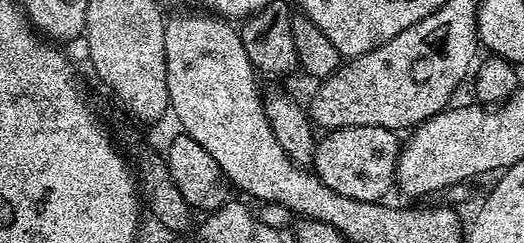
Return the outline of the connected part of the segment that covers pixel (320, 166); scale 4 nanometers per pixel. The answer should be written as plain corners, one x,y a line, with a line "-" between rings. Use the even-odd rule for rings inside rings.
349,126
343,130
331,130
325,137
317,143
312,167
319,180
328,184
332,192
345,198
360,202
382,202
390,186
392,190
395,185
399,135
388,128

